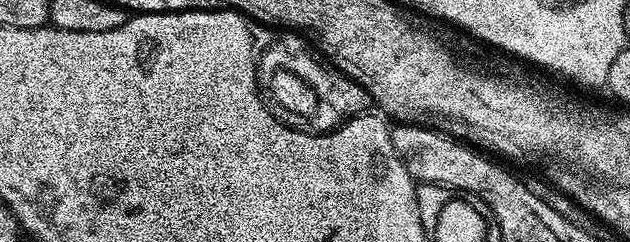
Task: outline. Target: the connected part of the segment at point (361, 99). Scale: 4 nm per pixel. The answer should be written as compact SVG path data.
M284 32L281 38L276 38L268 46L268 51L264 55L259 55L258 58L258 89L268 107L273 114L276 115L280 121L285 122L286 125L293 128L303 128L309 132L327 132L330 130L335 130L341 122L356 117L357 114L367 114L373 109L374 99L371 94L366 92L366 88L362 88L358 83L352 78L348 78L340 70L337 70L335 66L329 64L313 47L310 45L309 39L307 37L301 36L296 32Z

